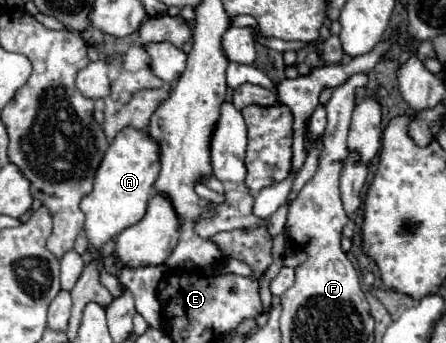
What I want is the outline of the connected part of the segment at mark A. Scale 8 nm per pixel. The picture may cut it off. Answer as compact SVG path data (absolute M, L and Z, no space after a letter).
M132 127L122 129L110 143L94 177L94 189L80 203L86 215L84 233L94 247L104 245L126 227L138 223L154 193L154 183L160 171L160 143L148 133Z

